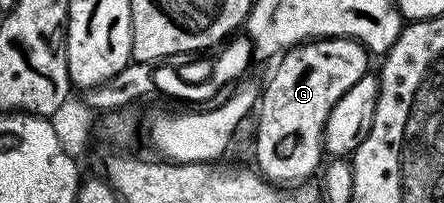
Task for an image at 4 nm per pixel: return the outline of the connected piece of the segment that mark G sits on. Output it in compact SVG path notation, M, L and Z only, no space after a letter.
M313 39L284 51L278 56L279 64L271 75L267 87L262 88L257 104L259 124L255 127L255 163L260 175L268 181L279 185L294 185L312 178L311 175L320 170L324 162L325 148L323 130L327 124L329 113L363 75L368 74L367 59L369 52L366 47L353 39Z

